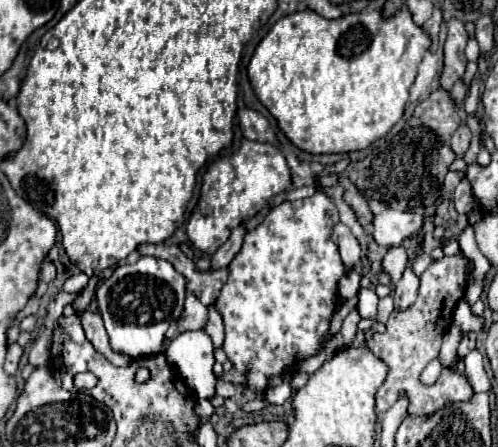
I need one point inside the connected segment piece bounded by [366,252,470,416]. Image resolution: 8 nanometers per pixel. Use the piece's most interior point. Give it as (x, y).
(414, 336)

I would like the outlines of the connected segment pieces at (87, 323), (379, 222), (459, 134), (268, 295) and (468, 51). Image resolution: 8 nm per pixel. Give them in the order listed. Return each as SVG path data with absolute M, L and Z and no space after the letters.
M84 312L80 316L80 322L82 322L82 328L84 328L84 334L92 346L94 346L97 352L104 354L112 364L116 366L128 366L132 362L130 356L126 354L118 354L112 350L110 346L110 340L108 340L108 334L106 334L106 328L104 328L104 322L98 312Z
M388 208L386 212L374 216L372 236L384 248L400 246L408 236L416 234L424 226L424 222L426 218L422 214Z
M460 124L460 128L454 132L454 136L450 138L450 146L452 150L456 152L456 156L464 156L464 152L468 150L470 146L470 138L472 138L472 132L466 124Z
M318 190L314 196L282 202L272 206L260 226L244 236L242 250L234 256L228 270L228 282L216 298L216 312L224 318L226 340L222 350L236 370L248 372L248 390L262 392L270 376L282 374L288 366L298 364L320 352L320 340L330 326L330 318L338 306L338 280L346 272L330 240L332 224L338 222L338 210L328 194Z
M467 22L465 28L468 33L468 42L464 51L465 56L468 61L477 61L480 55L480 47L475 38L475 25L472 22Z

